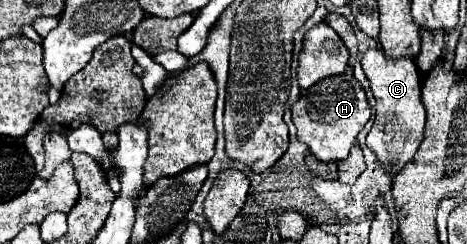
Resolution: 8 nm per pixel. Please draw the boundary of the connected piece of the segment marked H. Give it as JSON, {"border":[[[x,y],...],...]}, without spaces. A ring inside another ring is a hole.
{"border":[[[351,73],[333,75],[333,77],[319,81],[317,85],[313,85],[309,89],[307,95],[303,95],[293,105],[291,113],[293,113],[293,123],[297,127],[299,141],[305,143],[311,149],[311,153],[323,163],[347,159],[351,147],[355,145],[359,131],[371,117],[371,109],[365,99],[365,91]],[[337,79],[341,83],[337,83],[337,87],[333,87],[335,85],[333,81],[337,81]]]}

